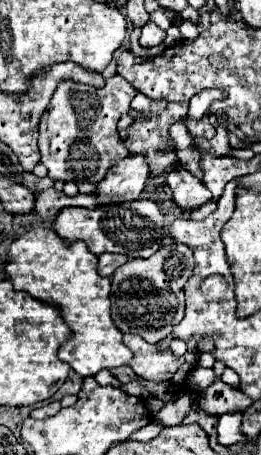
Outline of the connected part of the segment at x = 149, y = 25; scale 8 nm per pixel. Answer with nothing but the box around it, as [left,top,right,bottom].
[140,22,166,46]

